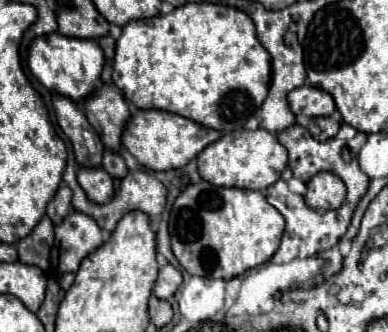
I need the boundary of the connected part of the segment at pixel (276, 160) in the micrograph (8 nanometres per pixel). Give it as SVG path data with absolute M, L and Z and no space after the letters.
M265 129L239 131L223 135L197 155L199 175L217 187L239 187L239 189L267 189L271 183L281 179L281 171L287 167L287 149L277 137Z

